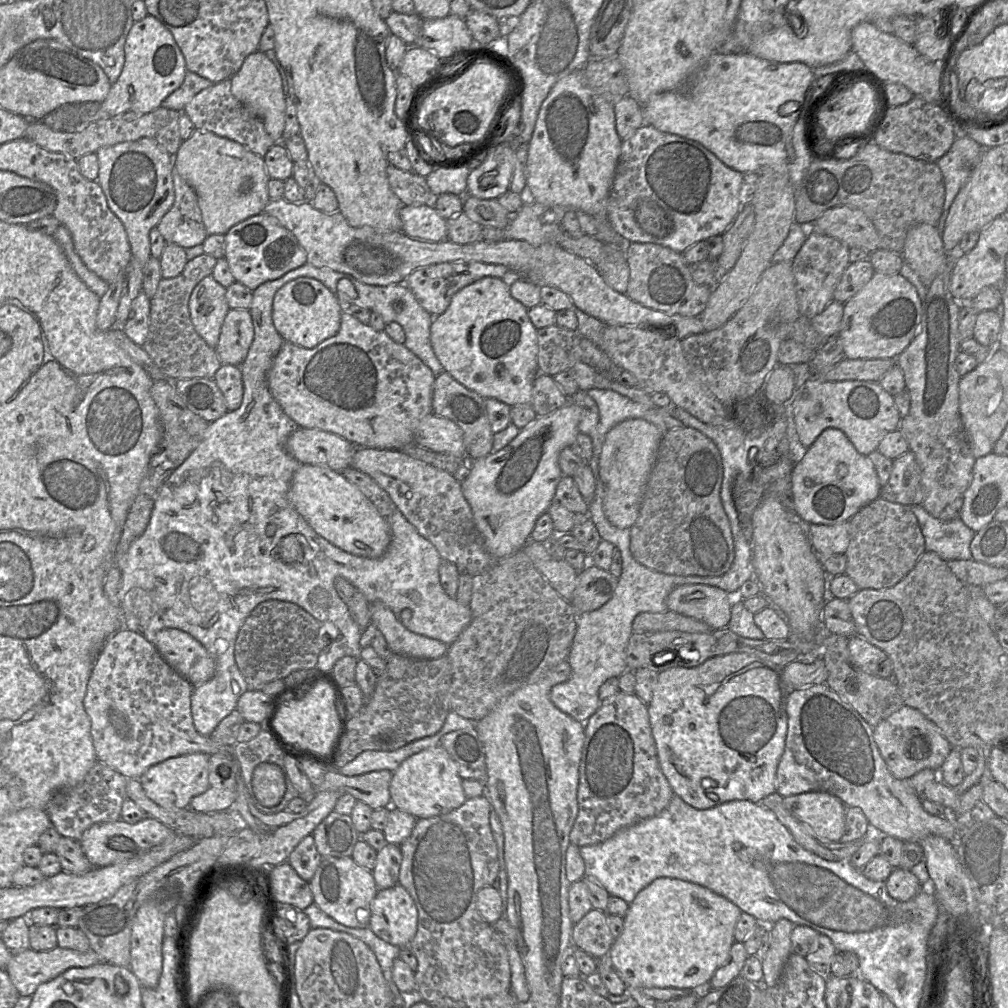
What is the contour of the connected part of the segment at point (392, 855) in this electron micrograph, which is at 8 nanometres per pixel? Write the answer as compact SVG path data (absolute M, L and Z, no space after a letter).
M387 843L386 846L378 851L376 865L372 870L378 890L399 884L401 862L400 845Z

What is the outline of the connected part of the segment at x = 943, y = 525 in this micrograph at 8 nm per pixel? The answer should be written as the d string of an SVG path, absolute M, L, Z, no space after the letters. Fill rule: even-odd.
M921 504L912 505L924 536L925 550L939 555L943 560L972 559L970 543L976 533L957 517L950 521L939 520L930 515Z

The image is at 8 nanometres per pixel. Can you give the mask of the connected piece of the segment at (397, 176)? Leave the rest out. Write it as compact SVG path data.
M393 165L387 167L387 178L391 190L404 206L431 205L434 196L426 179L414 172L402 171Z

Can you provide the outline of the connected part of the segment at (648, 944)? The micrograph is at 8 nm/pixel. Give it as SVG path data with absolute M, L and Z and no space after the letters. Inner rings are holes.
M659 877L642 889L629 904L620 936L614 939L608 960L627 987L679 988L708 991L709 980L721 967L735 942L734 931L741 909L725 897L697 883Z

